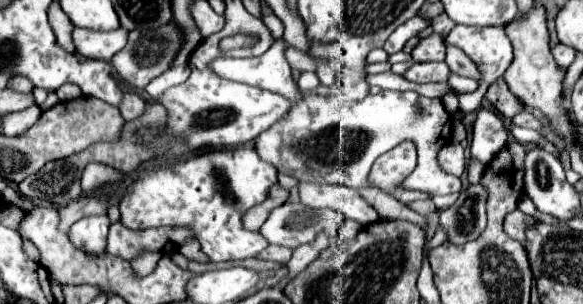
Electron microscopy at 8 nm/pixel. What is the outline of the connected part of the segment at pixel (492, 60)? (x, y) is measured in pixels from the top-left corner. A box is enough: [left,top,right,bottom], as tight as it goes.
[446,25,514,113]

